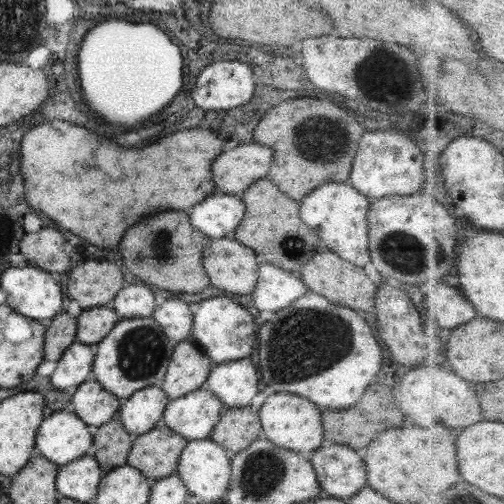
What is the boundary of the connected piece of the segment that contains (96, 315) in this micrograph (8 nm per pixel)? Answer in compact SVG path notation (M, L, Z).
M105 306L83 309L76 317L75 340L84 345L97 344L105 338L119 320L115 311Z

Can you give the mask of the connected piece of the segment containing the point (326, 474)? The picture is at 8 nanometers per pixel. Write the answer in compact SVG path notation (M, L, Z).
M331 444L315 450L311 458L322 494L336 499L351 498L365 486L365 468L361 458L347 446Z

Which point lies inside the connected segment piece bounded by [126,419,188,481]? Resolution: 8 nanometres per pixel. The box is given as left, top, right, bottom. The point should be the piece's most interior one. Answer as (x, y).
(155, 453)

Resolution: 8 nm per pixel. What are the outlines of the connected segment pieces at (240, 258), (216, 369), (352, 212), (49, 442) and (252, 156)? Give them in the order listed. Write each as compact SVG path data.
M210 240L201 251L201 264L211 290L249 297L257 283L258 262L253 250L237 240Z
M233 360L215 364L205 378L204 387L209 389L228 409L248 406L257 389L257 368L251 360Z
M325 184L309 192L301 200L299 216L303 224L321 238L321 242L331 252L339 258L350 262L354 266L361 267L370 261L369 252L367 252L367 200L353 190L347 184Z
M63 409L41 420L35 446L41 456L59 466L90 453L92 429L75 413Z
M241 144L219 154L211 164L215 188L223 194L239 194L259 178L265 178L271 166L271 150L259 144Z

